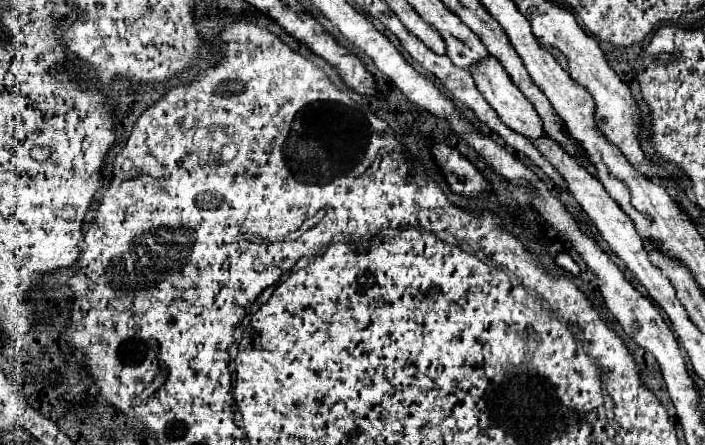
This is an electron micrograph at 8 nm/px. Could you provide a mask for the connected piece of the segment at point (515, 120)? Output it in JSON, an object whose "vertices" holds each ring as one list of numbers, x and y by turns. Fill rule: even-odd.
{"vertices":[[493,56,487,58,487,62,479,64,479,70,471,72,479,92,483,92,483,98,491,104,491,108,499,114,501,122,507,124,511,130,523,134,529,140,537,140,543,136,543,124,539,122,539,116,535,112,535,108,531,106,531,102,527,102,527,98,521,94,521,90,511,82,511,78,507,78,507,72,499,66,499,60,495,60]]}

